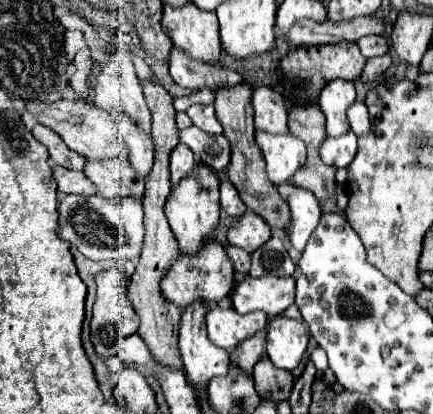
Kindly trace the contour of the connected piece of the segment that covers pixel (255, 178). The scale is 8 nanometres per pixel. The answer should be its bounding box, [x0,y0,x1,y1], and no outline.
[215,84,289,230]

